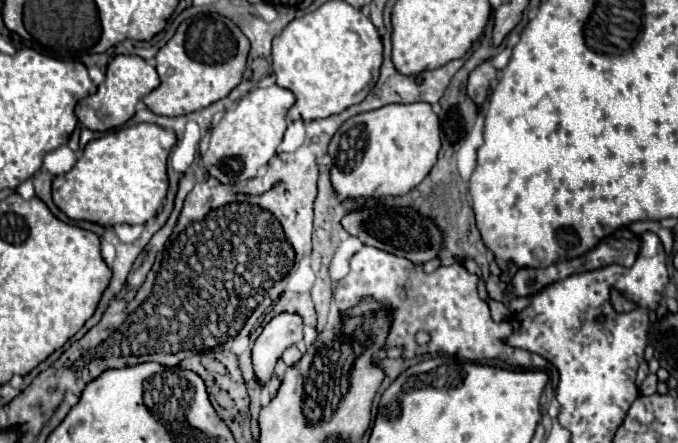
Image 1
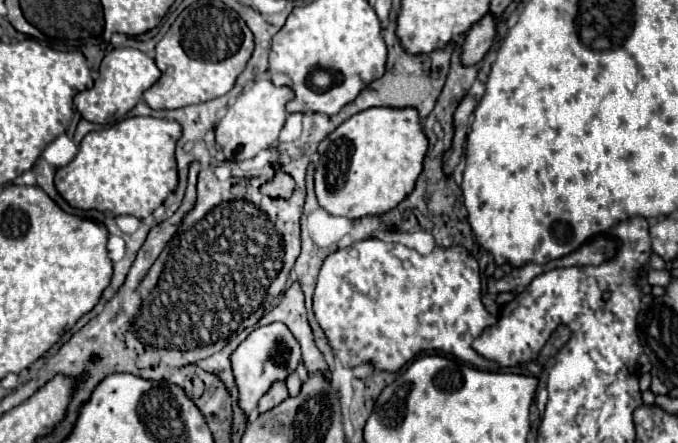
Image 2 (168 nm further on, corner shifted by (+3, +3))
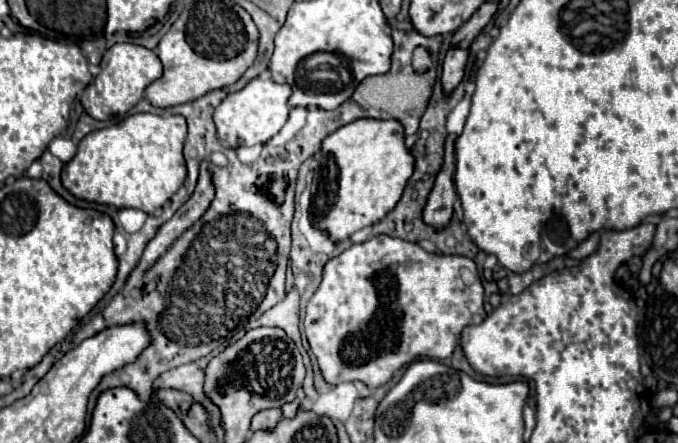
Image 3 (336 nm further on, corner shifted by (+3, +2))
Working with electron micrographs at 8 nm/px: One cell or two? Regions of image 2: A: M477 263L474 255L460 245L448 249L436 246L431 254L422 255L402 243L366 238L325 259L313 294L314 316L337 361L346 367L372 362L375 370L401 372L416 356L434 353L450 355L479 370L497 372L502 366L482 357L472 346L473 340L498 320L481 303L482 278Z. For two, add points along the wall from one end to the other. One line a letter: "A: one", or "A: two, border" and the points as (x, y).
A: one

